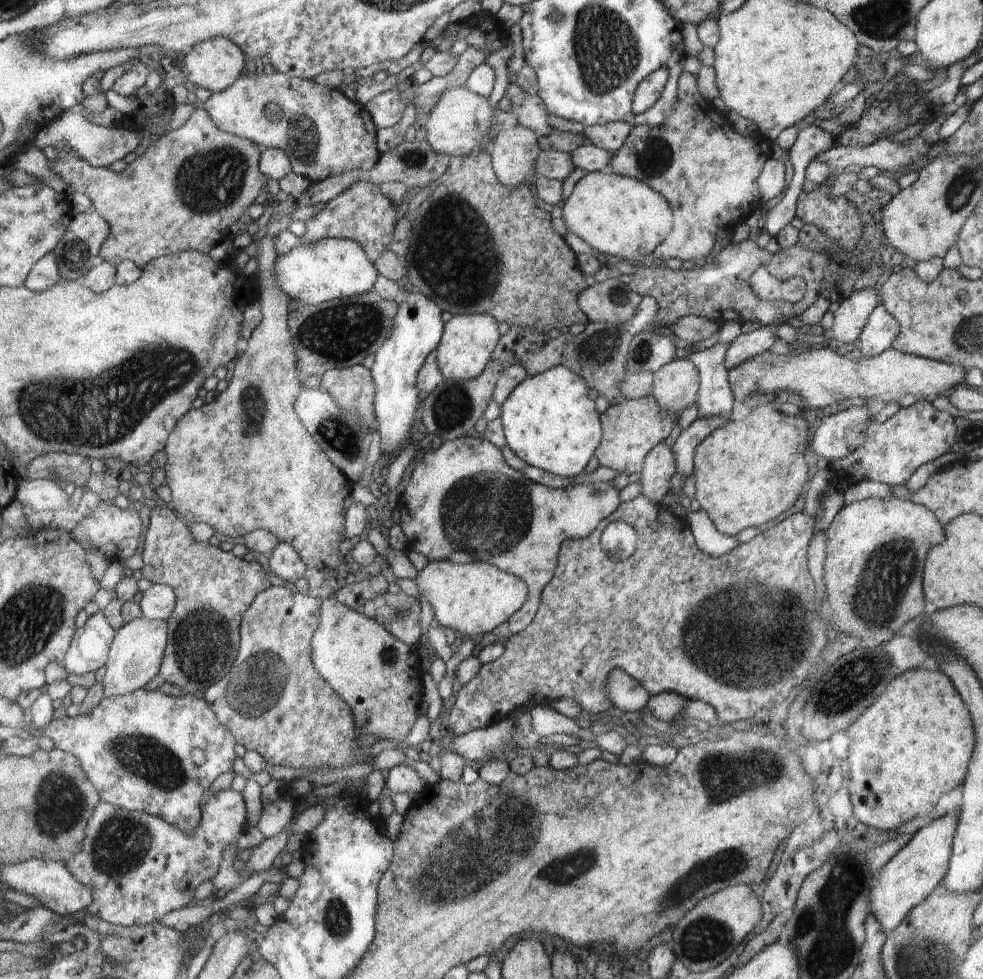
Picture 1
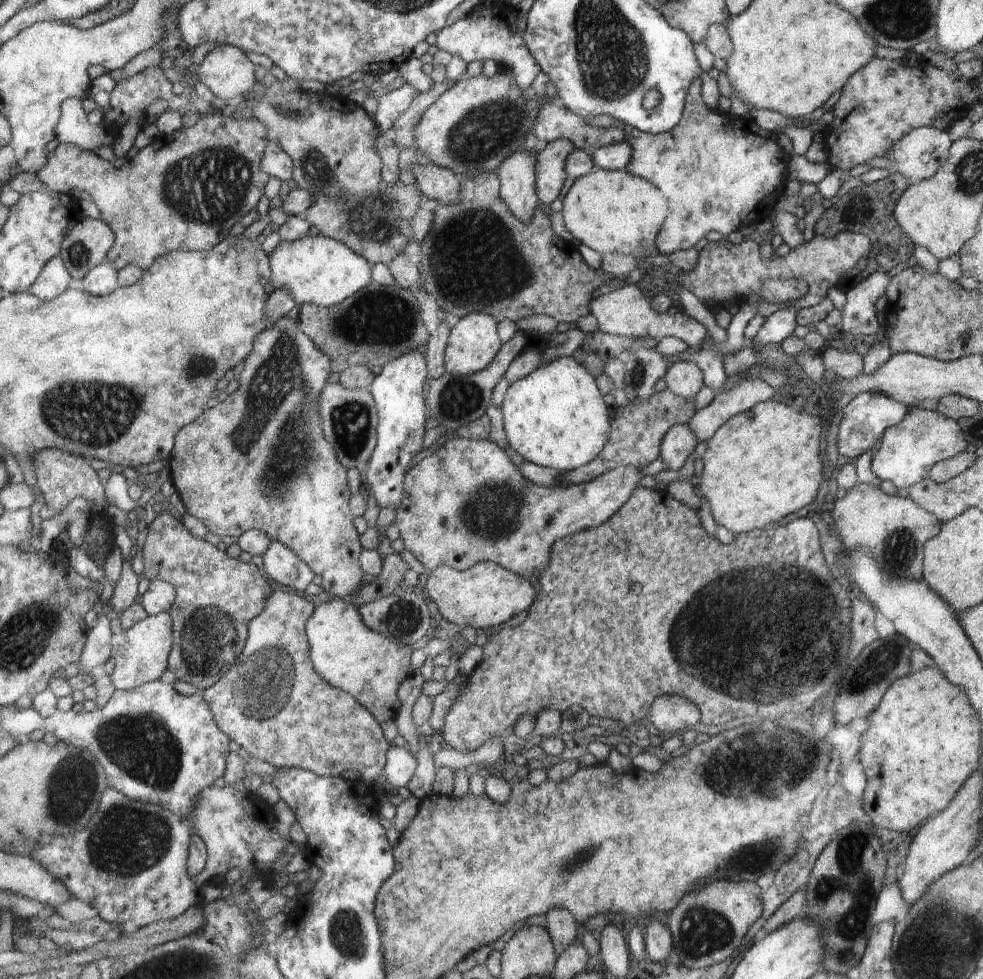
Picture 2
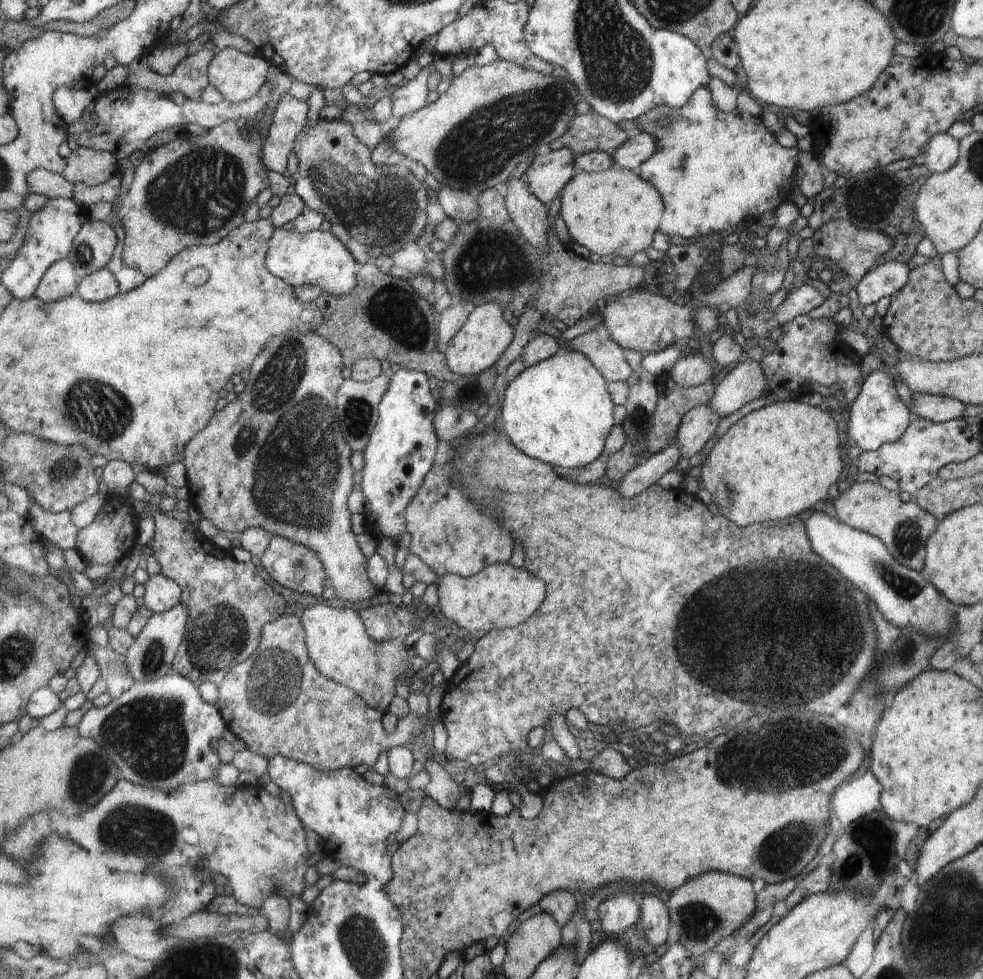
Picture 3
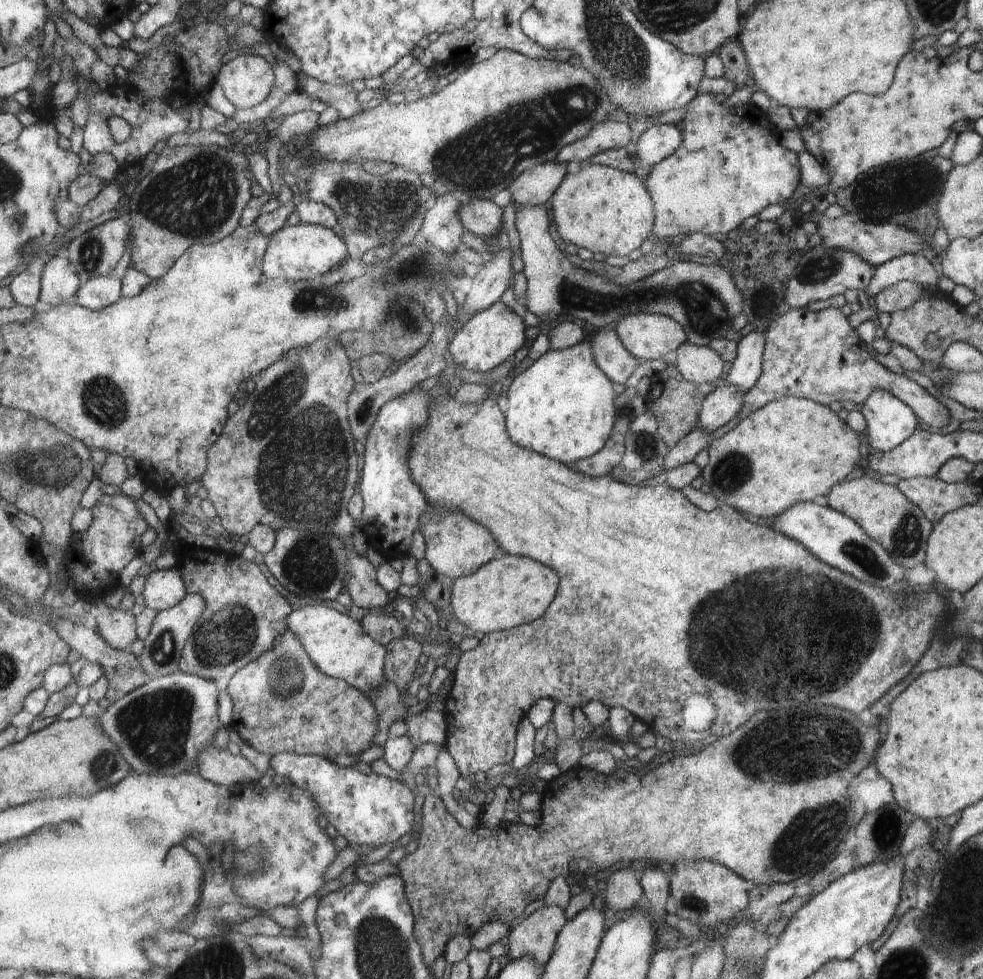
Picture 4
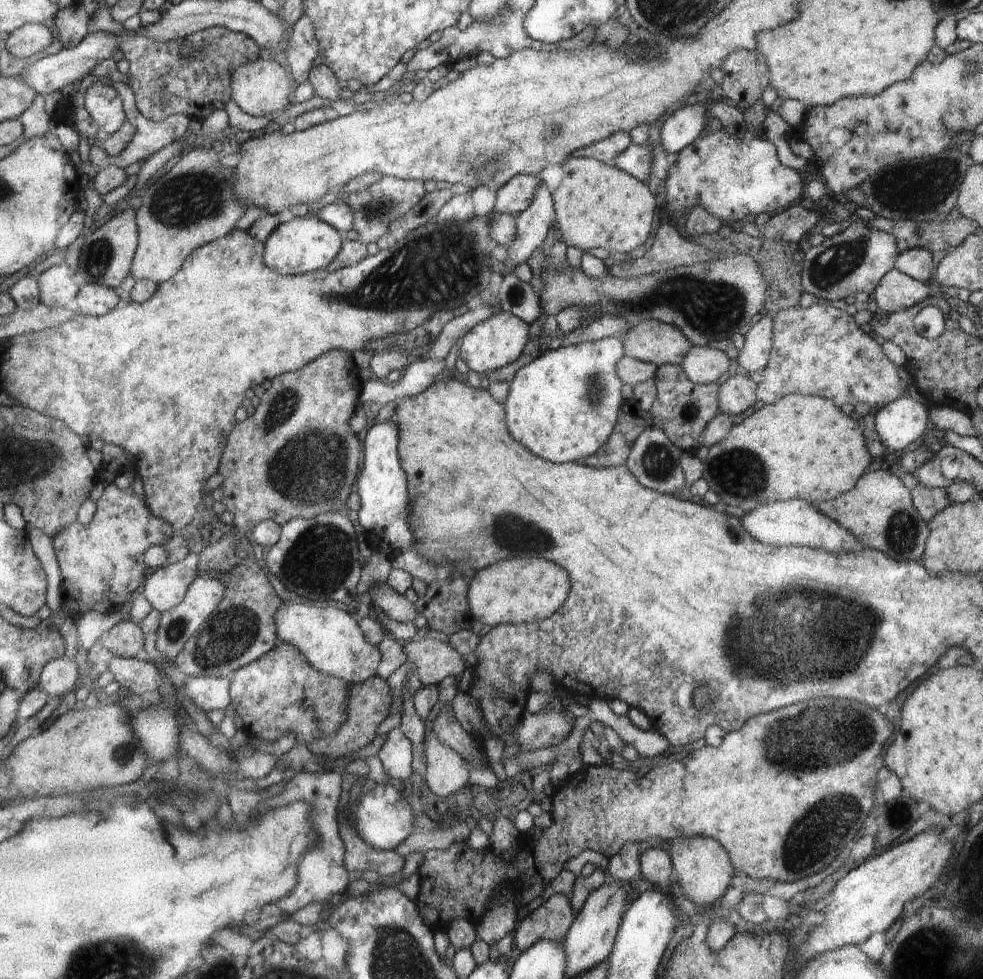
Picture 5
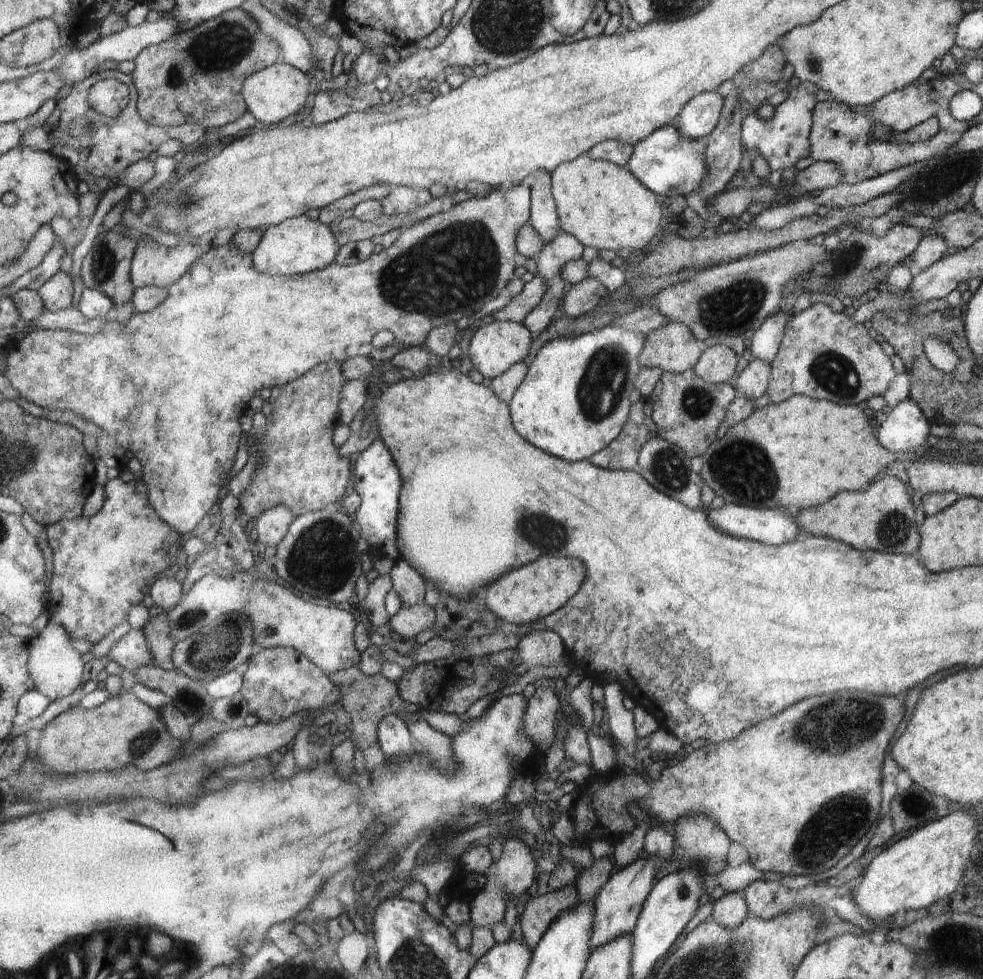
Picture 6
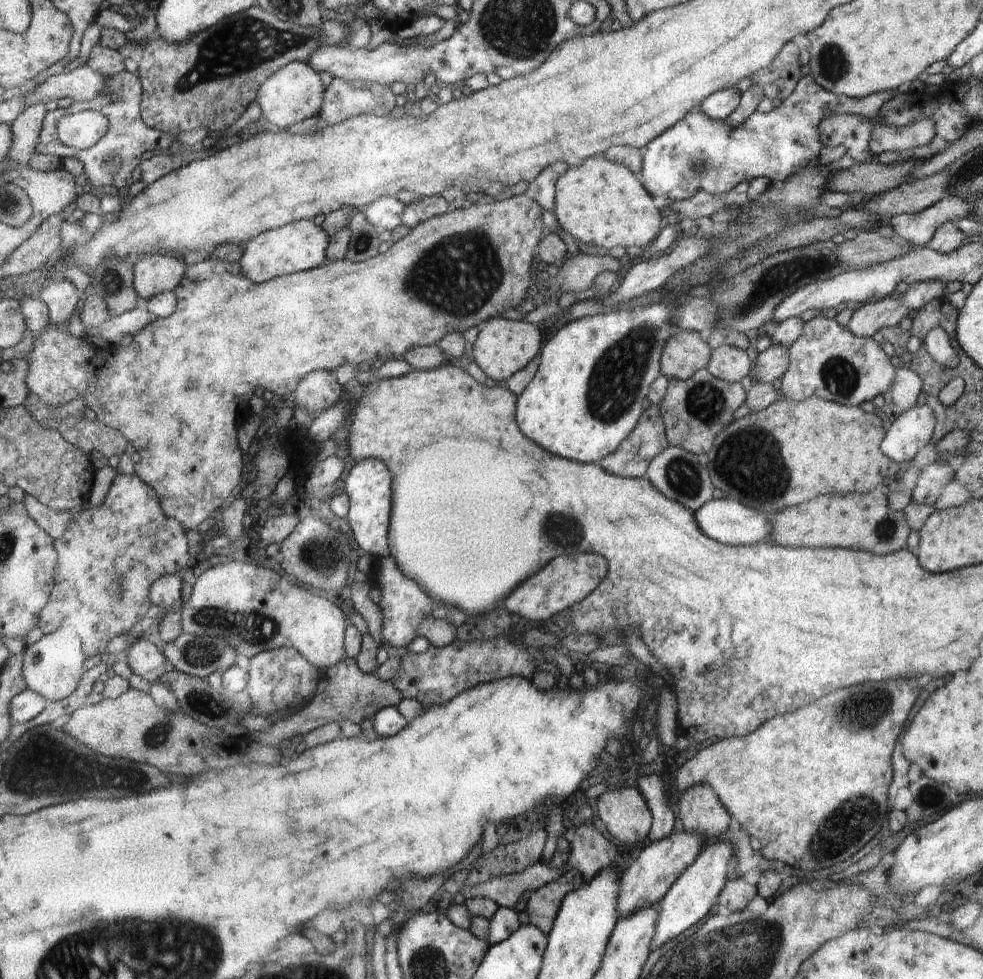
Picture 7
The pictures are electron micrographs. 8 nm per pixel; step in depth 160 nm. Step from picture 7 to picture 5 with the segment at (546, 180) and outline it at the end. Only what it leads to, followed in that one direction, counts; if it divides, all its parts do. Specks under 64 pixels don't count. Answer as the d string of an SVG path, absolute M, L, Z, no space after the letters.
M546 183L540 184L539 188L536 189L530 208L520 213L517 218L517 239L507 248L509 256L503 263L510 269L514 269L518 264L526 262L529 256L544 242L548 232L550 232L550 227L555 222L555 208L552 195Z

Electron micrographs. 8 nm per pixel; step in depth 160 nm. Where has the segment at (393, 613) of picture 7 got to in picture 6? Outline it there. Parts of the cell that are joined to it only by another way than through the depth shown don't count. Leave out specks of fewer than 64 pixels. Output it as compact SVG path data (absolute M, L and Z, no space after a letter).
M404 558L394 561L388 575L391 578L391 588L396 592L402 604L412 608L414 605L423 603L426 581L420 578L419 571L407 563Z

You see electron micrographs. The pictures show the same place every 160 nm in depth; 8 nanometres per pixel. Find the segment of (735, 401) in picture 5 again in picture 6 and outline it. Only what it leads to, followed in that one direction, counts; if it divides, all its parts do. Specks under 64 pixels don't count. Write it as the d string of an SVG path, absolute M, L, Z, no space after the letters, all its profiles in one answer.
M753 359L742 370L738 380L736 380L737 389L746 398L755 401L767 392L771 375L771 366L760 359Z

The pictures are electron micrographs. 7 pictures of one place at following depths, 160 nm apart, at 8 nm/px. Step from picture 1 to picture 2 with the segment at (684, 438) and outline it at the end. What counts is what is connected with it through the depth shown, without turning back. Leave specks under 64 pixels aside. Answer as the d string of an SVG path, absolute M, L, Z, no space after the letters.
M744 377L740 382L730 382L723 391L715 393L715 397L710 404L696 412L695 416L687 423L696 433L698 443L710 440L714 433L728 420L736 414L749 411L755 404L770 401L773 396L773 388L760 377Z

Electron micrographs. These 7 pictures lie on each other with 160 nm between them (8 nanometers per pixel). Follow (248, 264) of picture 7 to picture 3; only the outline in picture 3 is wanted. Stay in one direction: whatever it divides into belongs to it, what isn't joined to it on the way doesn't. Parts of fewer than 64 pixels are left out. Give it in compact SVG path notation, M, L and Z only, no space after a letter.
M284 227L275 228L266 264L272 275L292 287L304 284L320 286L324 294L338 296L348 295L356 286L354 256L330 231L322 232L317 229L306 234L298 234L294 230L285 230Z

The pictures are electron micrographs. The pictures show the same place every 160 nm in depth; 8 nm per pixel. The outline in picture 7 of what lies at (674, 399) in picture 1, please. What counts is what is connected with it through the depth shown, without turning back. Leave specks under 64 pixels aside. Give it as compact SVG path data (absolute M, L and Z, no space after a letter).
M721 345L713 350L711 362L706 366L716 378L726 382L740 382L750 372L752 361L744 349Z

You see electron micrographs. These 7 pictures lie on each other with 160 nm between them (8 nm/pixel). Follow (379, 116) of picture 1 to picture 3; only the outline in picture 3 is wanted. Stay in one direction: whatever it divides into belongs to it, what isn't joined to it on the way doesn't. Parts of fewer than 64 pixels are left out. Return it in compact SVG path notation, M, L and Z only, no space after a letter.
M430 63L420 70L420 74L414 80L406 82L404 86L392 92L390 98L392 98L392 117L394 119L400 120L412 116L414 112L426 106L427 79L435 71L435 67Z

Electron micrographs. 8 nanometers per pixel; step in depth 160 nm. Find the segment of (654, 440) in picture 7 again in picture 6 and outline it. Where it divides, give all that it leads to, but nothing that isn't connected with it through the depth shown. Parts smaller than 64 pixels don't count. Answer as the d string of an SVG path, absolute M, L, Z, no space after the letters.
M636 397L620 434L606 448L592 455L590 462L600 468L636 470L640 449L656 436L652 405L647 397Z

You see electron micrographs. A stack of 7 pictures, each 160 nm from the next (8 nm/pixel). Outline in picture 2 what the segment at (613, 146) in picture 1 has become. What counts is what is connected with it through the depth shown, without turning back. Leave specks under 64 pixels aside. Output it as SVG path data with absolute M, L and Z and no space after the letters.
M548 99L535 122L533 140L549 143L558 139L568 139L576 148L591 151L624 141L625 132L620 127L584 125L580 116L574 116L564 106L558 107Z

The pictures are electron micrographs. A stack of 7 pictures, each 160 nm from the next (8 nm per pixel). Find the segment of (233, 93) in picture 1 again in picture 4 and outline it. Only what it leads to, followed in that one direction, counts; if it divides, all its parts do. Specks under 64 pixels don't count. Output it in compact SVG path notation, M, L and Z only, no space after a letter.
M315 163L315 172L305 182L306 192L304 198L312 199L324 203L330 207L337 218L337 223L344 231L343 239L346 241L349 258L354 262L361 262L362 254L371 248L376 249L383 244L392 245L394 241L401 238L404 244L409 245L421 230L424 214L435 201L434 194L430 194L422 182L417 172L394 167L390 172L380 175L370 174L362 167L362 163Z

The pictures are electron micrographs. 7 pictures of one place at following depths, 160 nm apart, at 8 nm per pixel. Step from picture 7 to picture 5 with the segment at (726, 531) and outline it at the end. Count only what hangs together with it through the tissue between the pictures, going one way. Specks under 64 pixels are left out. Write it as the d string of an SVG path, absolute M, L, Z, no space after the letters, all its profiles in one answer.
M802 500L772 502L768 506L760 506L759 509L747 511L740 520L748 534L764 544L812 546L812 548L820 546L818 549L826 549L831 553L857 551L862 546L846 527L834 522L834 519L831 519L828 515L816 512L816 508L812 508L810 503L802 502Z

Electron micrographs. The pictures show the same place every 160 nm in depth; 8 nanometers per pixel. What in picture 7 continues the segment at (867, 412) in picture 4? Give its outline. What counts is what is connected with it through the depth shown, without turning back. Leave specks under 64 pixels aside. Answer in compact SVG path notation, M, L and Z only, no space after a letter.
M914 405L890 426L883 440L883 453L897 463L904 460L912 462L916 452L930 442L934 424L937 420L931 406Z

